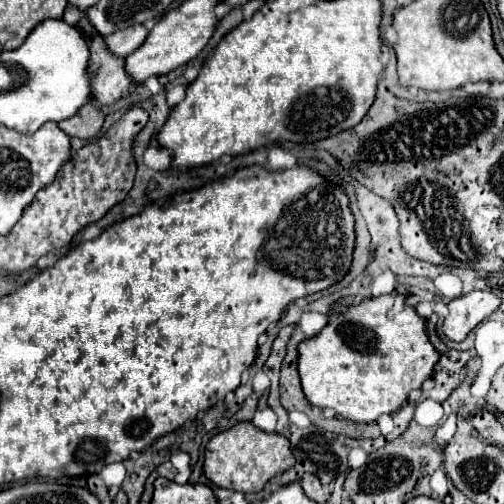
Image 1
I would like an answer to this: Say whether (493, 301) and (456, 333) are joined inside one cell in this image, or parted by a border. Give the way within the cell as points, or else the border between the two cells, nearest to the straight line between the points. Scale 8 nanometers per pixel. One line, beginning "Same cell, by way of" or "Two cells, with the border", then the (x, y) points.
Same cell, by way of (462, 328)

